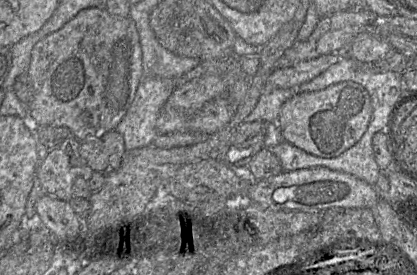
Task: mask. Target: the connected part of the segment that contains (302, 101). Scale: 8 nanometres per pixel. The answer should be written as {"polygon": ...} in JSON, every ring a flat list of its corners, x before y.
{"polygon":[[344,81,288,99,280,109,277,125,284,141,312,155,333,158,362,138,371,116,372,105,367,90,356,82]]}

